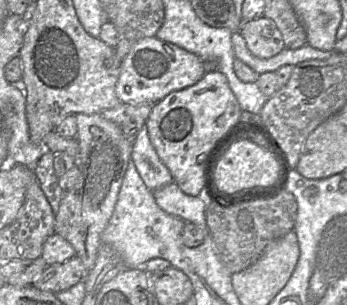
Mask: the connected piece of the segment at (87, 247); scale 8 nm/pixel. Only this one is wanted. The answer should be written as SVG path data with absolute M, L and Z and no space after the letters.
M80 113L75 116L75 138L79 143L79 153L74 159L74 166L79 170L79 178L74 187L65 192L60 202L55 213L54 233L74 247L87 275L97 258L102 244L101 235L114 212L123 177L132 160L133 142L125 137L116 123L105 119L101 113Z

